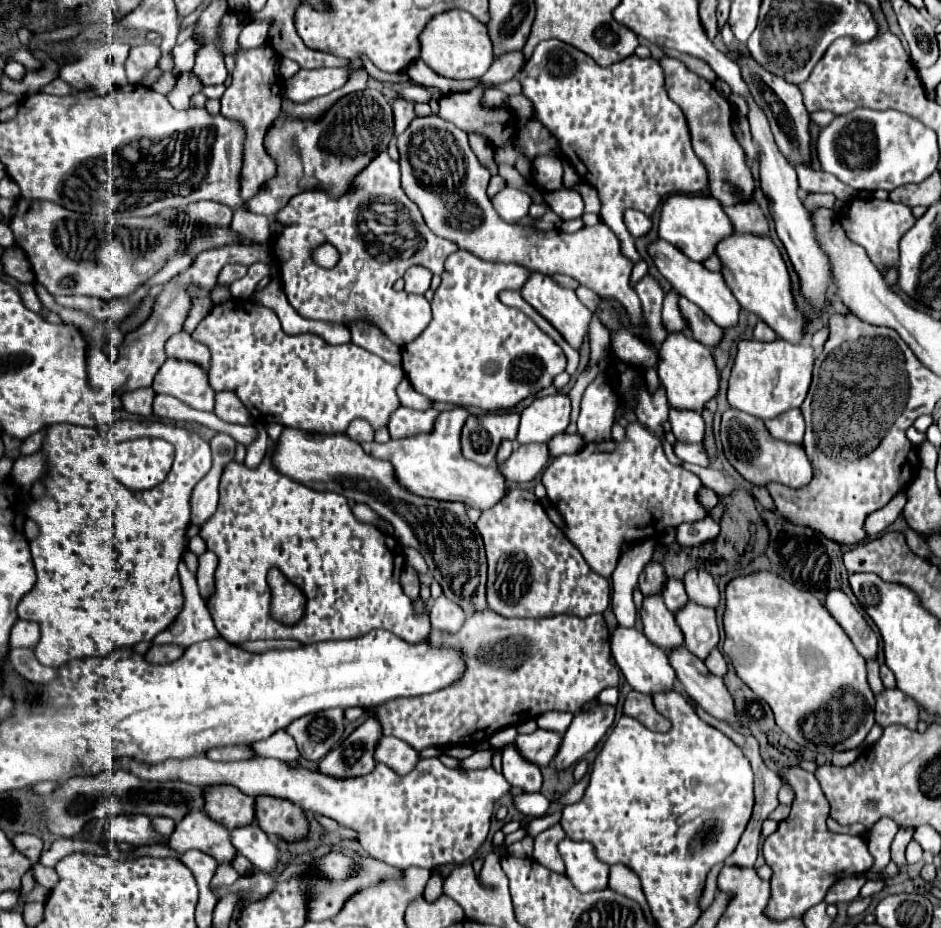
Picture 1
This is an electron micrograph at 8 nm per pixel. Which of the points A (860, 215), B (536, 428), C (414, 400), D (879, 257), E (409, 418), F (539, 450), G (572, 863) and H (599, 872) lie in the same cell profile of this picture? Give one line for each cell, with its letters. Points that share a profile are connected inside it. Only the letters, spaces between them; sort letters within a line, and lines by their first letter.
A D
B
C
E
F
G H

